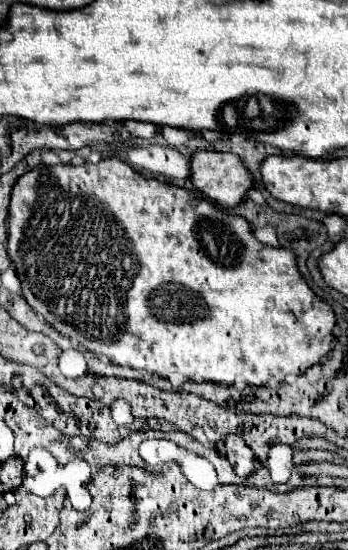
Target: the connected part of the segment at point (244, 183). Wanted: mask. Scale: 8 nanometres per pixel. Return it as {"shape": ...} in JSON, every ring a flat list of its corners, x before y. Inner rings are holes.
{"shape":[[213,151,193,153,191,181,201,193,223,207,235,207,253,187,253,177,237,155]]}

